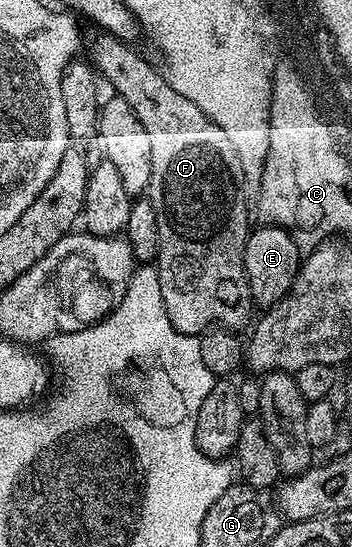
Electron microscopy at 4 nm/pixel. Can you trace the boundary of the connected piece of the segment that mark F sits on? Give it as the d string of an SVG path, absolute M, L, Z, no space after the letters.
M98 34L98 37L90 44L90 56L88 60L96 69L99 77L103 81L106 80L114 87L113 91L128 102L128 106L132 106L136 110L136 118L140 118L140 122L144 126L144 130L148 130L148 143L152 150L152 178L148 189L148 199L152 206L152 211L156 213L156 230L158 231L158 259L156 261L156 269L160 282L160 298L164 302L164 310L168 314L168 318L172 322L172 326L177 332L183 332L186 336L198 336L207 331L211 326L217 326L222 330L239 330L246 323L249 325L250 311L256 308L250 287L248 286L248 278L246 277L246 267L244 266L244 254L246 253L246 237L251 231L252 224L246 221L246 196L244 191L242 175L242 164L238 161L236 150L232 150L232 142L228 142L228 134L224 134L224 130L220 126L216 126L216 122L209 120L200 110L200 106L196 106L196 102L192 102L188 98L184 98L184 94L180 94L180 90L176 90L170 85L169 79L161 71L158 72L134 49L127 41L117 40L116 37L109 34Z

